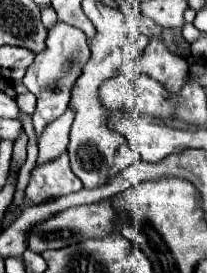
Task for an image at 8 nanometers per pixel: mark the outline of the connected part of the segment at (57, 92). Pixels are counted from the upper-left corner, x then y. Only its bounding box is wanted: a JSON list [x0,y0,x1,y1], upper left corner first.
[23,21,91,135]

